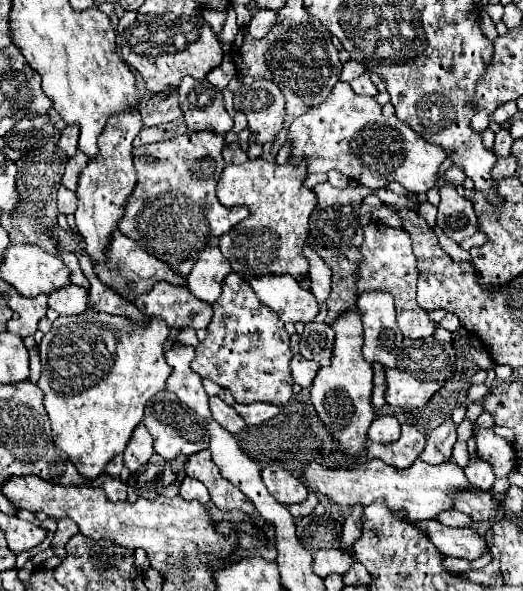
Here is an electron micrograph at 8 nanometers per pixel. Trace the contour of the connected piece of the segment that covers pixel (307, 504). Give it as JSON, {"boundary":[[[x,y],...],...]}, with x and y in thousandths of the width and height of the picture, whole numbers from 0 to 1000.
{"boundary":[[[593,838],[585,848],[574,853],[549,854],[547,858],[560,875],[570,875],[570,871],[589,871],[589,868],[597,868],[604,851],[608,851],[608,848],[604,848],[604,841],[600,841],[600,838]]]}

